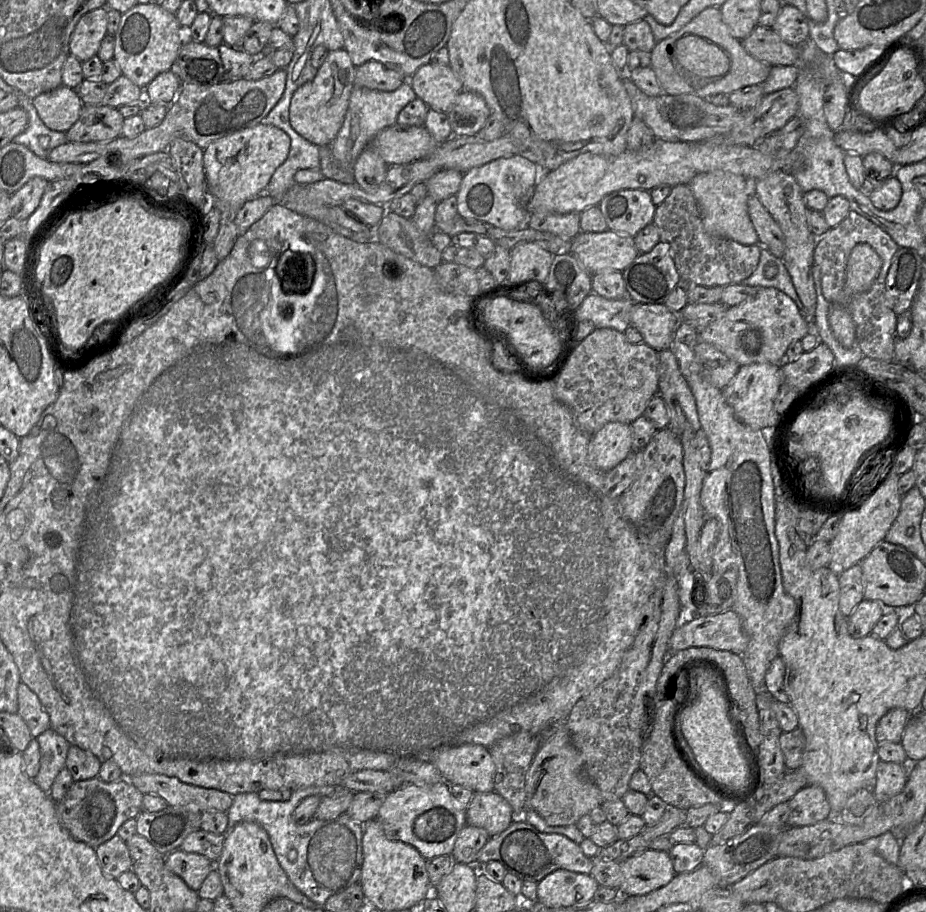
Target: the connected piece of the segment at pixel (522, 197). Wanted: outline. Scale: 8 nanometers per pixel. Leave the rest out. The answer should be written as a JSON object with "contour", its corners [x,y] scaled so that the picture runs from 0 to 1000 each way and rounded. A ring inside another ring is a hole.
{"contour":[[[563,169],[542,172],[500,190],[492,213],[495,236],[503,240],[526,243],[543,252],[557,252],[569,248],[572,236],[569,223],[577,214],[582,197],[582,182]]]}

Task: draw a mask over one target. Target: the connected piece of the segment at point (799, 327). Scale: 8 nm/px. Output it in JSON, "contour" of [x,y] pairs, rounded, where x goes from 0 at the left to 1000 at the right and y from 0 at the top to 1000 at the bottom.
{"contour":[[[823,315],[812,327],[786,337],[778,349],[760,359],[755,366],[755,376],[770,378],[799,401],[814,398],[842,400],[852,378],[865,374],[875,363],[871,349],[851,323],[836,315]]]}

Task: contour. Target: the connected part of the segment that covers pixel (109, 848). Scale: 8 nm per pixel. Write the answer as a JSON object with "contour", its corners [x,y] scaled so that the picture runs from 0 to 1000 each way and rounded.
{"contour":[[[125,914],[103,931],[107,948],[113,959],[126,964],[132,957],[143,954],[144,943],[135,923]]]}

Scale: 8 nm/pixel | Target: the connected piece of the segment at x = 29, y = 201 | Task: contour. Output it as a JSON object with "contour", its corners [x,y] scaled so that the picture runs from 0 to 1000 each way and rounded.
{"contour":[[[38,194],[12,214],[11,236],[23,242],[28,242],[40,229],[52,204],[52,198]]]}

